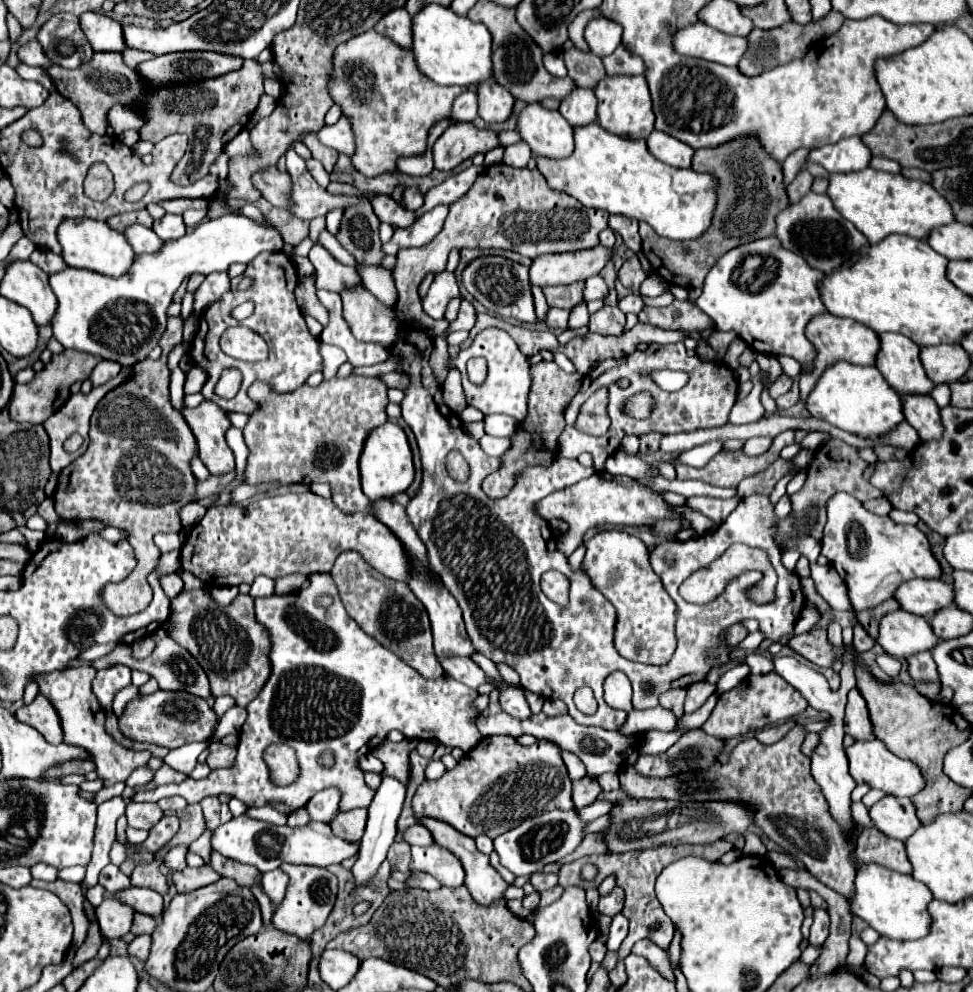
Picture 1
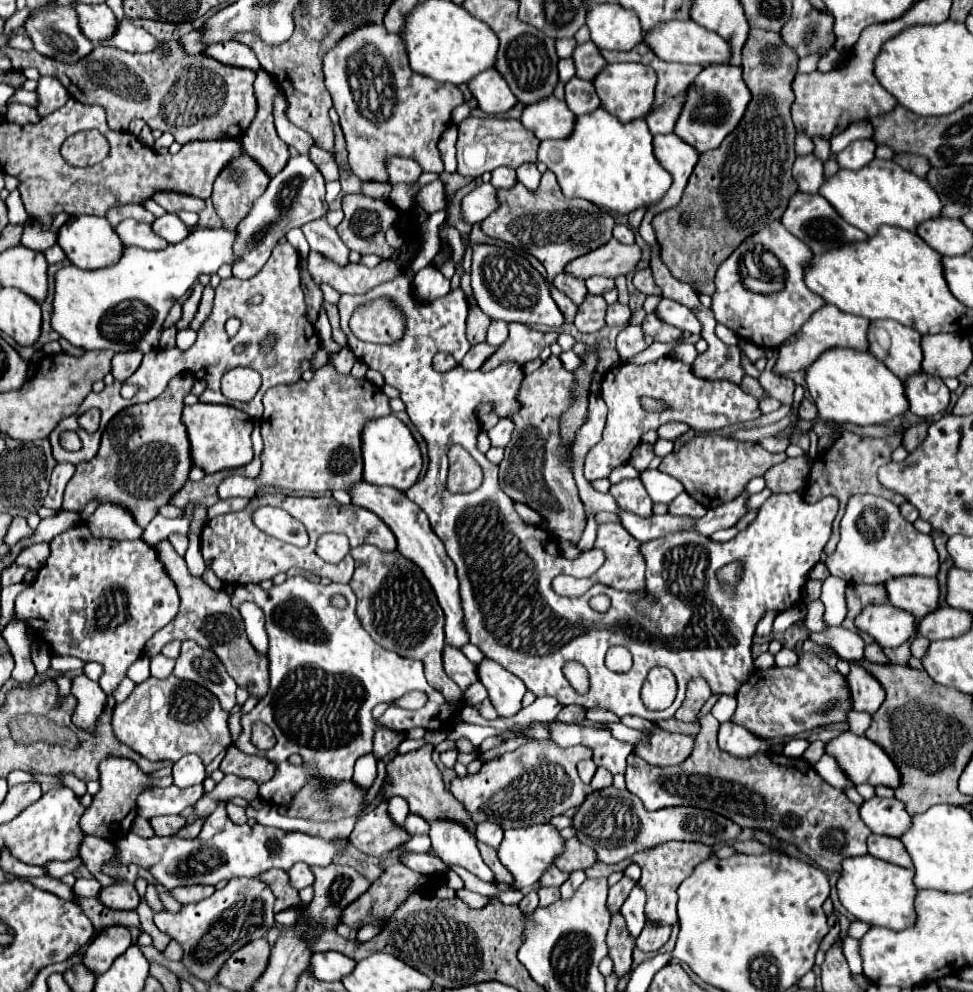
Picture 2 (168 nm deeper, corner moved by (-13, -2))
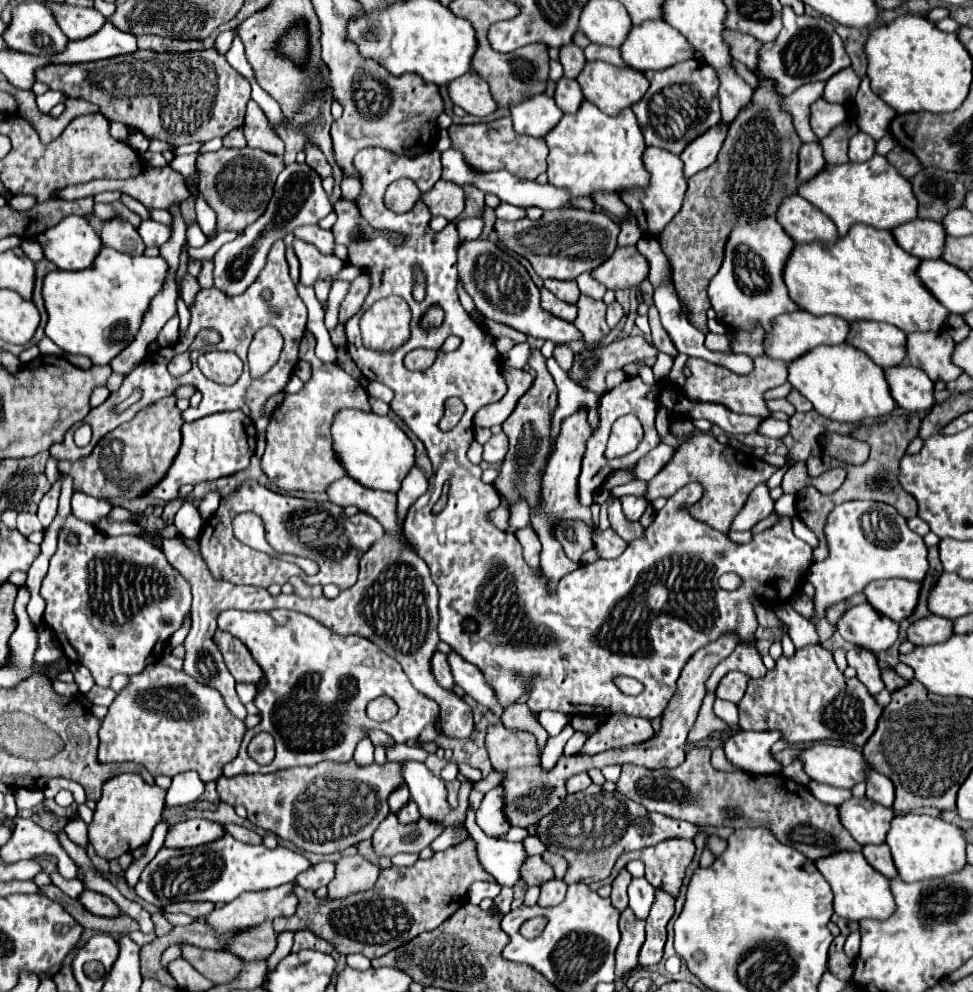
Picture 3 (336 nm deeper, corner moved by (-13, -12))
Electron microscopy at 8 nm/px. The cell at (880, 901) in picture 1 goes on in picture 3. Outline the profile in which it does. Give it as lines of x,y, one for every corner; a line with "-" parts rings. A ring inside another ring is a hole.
843,851
833,853
831,857
821,857
815,861
819,873
827,879
835,895
835,913
845,919
861,921
865,917
871,919
887,919
895,911
893,893
889,891
889,879
875,871
859,851

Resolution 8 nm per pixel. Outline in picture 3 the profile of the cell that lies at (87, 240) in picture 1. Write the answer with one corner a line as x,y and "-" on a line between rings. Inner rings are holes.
77,215
63,217
55,227
43,231
37,241
41,243
47,261
69,271
91,267
103,247
89,221

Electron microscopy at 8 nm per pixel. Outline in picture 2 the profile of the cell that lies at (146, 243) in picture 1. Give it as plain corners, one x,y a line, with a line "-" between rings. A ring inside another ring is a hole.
135,219
121,221
115,231
125,245
137,245
143,249
163,249
169,245
165,239
159,239
159,235
151,231
151,225
139,223

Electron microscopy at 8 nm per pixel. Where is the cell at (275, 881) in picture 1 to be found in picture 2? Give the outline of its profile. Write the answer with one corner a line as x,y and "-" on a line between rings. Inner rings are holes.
295,863
289,871
289,883
291,887
297,887
297,889
303,889
303,887
309,887
313,883
313,873
309,871
309,865
305,863

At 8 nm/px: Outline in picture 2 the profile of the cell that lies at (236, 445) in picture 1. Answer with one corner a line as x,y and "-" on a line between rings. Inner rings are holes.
254,420
253,421
254,429
253,429
253,451
254,451
254,458
257,459
259,457
260,460
260,454
261,454
261,449
263,449
263,440
260,434
260,427
261,427
261,421
260,420

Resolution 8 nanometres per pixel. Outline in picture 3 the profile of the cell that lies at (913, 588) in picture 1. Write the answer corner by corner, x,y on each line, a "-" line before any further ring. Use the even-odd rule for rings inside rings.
887,579
887,581
871,581
867,589
863,589
869,605
879,613
887,615
893,621
907,619
919,597
921,583
907,579

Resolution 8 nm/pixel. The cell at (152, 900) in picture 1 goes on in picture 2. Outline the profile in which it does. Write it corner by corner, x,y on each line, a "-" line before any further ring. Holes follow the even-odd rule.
117,883
101,889
101,903
111,909
137,909
141,895
131,883

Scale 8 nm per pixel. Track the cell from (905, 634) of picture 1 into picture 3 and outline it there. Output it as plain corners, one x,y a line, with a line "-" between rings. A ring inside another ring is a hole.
869,603
847,609
847,613
837,621
837,631
845,641
875,653
889,649
897,639
897,623
871,609

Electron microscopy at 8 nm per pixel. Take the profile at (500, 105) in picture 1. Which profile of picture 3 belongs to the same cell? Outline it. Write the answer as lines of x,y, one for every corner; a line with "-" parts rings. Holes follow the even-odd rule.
473,71
459,77
459,81
451,81
451,85
447,85
447,93
453,105
459,105
469,115
487,117
497,109
497,103
491,97
487,81
483,81

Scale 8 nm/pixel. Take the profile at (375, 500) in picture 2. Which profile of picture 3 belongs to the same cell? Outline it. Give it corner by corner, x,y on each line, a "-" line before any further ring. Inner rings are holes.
341,477
339,481
333,481
333,485
329,485
325,493
329,501
335,505
341,505
341,507
355,505
361,511
373,515
385,527
385,533
399,531
395,493
367,489
361,483
353,481
351,477

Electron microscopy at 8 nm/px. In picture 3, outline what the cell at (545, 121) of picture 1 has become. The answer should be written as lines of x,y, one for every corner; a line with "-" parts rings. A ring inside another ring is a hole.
541,93
539,97
529,97
519,105
509,105
513,127
521,135
545,137
563,117
555,99

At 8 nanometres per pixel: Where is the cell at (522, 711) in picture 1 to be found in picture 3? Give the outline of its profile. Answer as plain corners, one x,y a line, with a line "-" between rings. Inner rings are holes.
451,651
447,655
447,661
449,661
451,673
455,677
455,683
459,687
463,687
463,691
467,695
471,695
475,701
479,701
481,705
487,705
497,717
501,717
503,707
497,703
497,697
495,697
493,689
485,683
481,671
475,665
463,661
463,657
459,657
455,651

